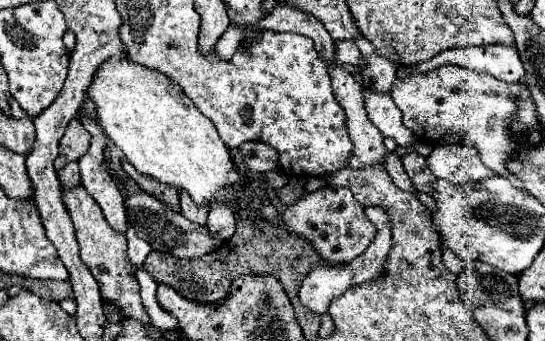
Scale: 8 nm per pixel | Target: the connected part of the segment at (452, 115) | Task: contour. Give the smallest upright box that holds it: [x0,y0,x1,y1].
[394,66,522,188]

